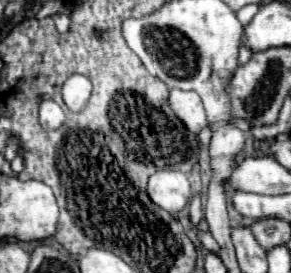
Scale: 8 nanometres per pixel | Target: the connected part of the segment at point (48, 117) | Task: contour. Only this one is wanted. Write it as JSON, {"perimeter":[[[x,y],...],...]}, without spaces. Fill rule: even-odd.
{"perimeter":[[[44,99],[44,101],[40,103],[38,119],[40,119],[42,129],[58,129],[58,127],[64,125],[66,115],[64,115],[64,111],[60,109],[58,103],[54,103],[52,99]]]}

